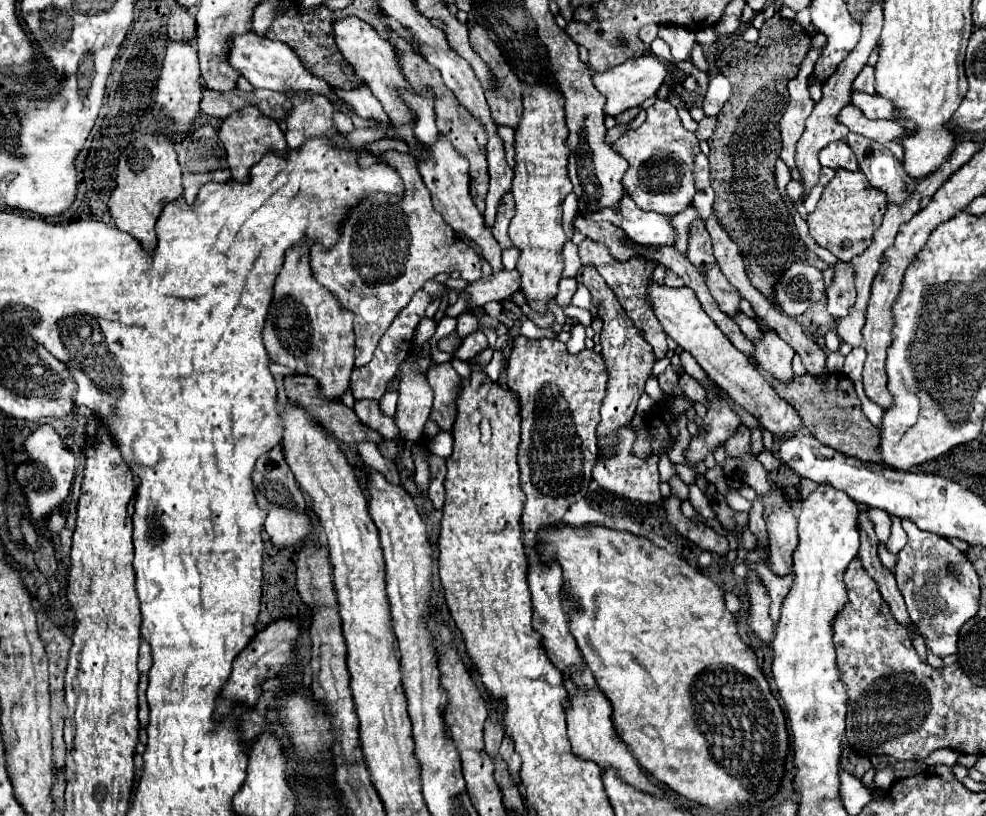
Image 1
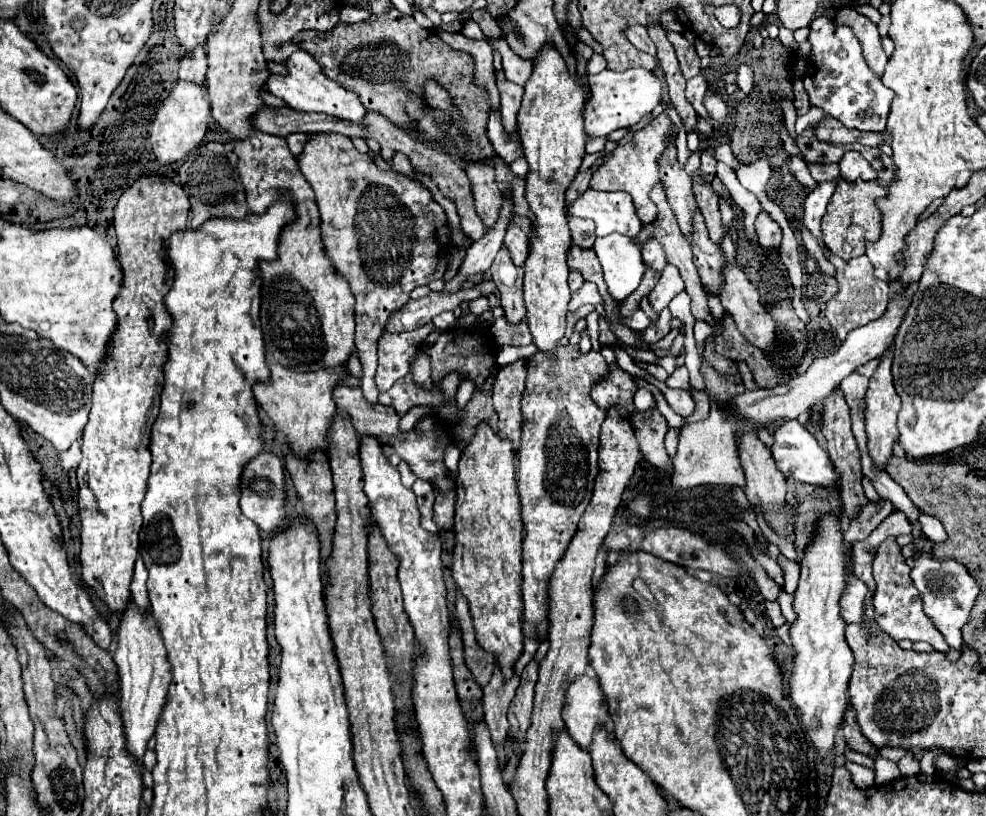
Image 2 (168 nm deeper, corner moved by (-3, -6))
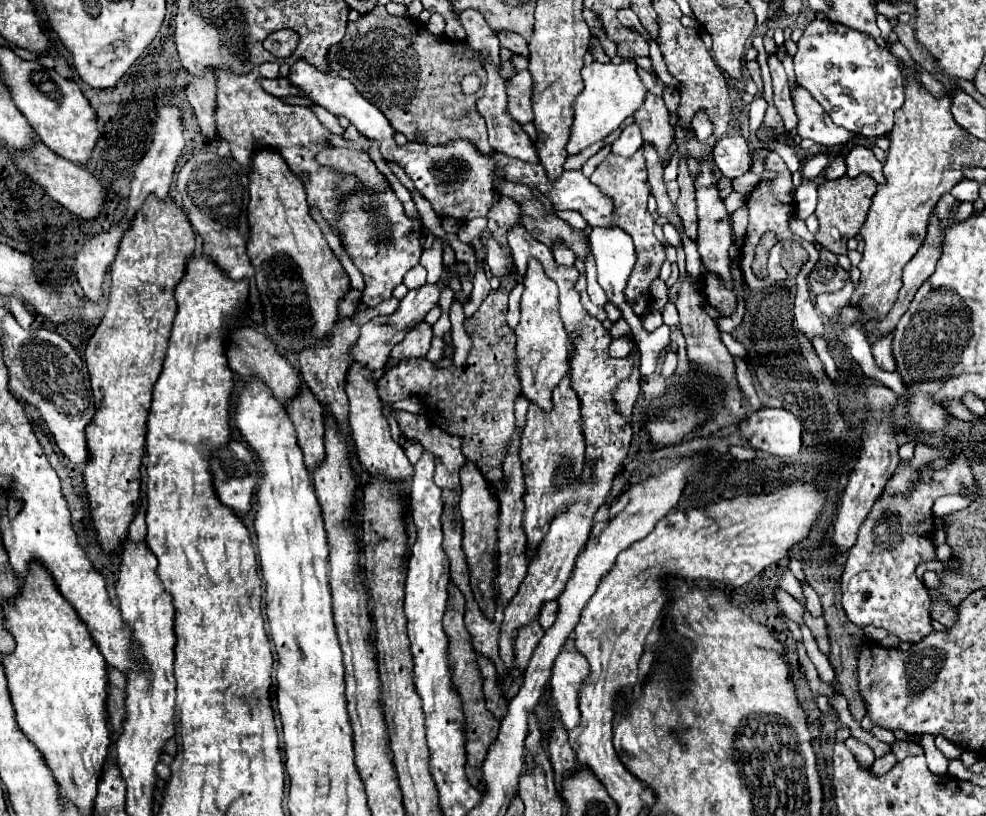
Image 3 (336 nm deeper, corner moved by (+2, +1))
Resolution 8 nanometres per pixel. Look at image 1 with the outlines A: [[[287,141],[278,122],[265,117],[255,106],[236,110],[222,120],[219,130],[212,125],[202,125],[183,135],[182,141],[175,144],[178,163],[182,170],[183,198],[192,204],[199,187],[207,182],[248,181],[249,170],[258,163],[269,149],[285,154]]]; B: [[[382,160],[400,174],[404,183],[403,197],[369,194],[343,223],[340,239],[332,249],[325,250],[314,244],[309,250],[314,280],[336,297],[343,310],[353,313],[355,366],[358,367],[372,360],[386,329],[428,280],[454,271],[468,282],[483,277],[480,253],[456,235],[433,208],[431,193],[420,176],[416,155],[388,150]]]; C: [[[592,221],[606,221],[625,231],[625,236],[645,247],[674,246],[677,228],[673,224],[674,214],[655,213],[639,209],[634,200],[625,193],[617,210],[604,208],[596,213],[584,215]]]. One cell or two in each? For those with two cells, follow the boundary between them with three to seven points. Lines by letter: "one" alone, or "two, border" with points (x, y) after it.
A: two, border (218, 130), (217, 137), (225, 151), (226, 163), (231, 178)
B: one
C: one

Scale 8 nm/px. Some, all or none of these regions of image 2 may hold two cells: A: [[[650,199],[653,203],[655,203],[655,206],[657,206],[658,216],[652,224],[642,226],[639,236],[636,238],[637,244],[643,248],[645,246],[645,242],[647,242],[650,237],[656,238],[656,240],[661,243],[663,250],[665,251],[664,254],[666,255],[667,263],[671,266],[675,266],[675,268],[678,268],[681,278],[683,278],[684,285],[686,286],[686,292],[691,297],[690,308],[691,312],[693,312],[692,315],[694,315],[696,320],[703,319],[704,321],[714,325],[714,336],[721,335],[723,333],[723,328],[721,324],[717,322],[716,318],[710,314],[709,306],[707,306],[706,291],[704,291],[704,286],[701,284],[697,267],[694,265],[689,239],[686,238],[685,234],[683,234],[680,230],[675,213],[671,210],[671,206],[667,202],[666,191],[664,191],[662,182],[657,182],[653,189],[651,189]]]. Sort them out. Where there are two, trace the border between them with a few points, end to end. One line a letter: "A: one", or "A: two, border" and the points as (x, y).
A: one

